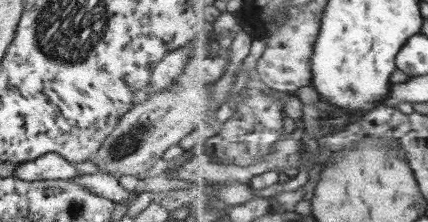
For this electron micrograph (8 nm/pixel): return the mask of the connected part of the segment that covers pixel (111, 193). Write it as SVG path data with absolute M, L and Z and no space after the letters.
M95 172L91 174L79 174L72 178L72 181L78 183L81 187L84 187L87 191L98 195L99 197L104 197L113 203L123 203L126 201L128 204L133 203L136 198L136 194L130 194L127 190L121 188L117 184L117 177L112 174L104 174L103 172Z

